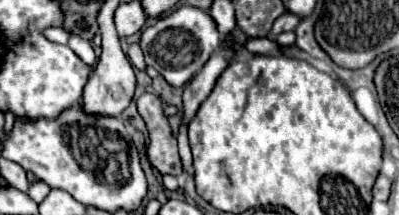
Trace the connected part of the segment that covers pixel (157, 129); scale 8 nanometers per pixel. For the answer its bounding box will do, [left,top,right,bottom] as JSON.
[137,93,183,177]

